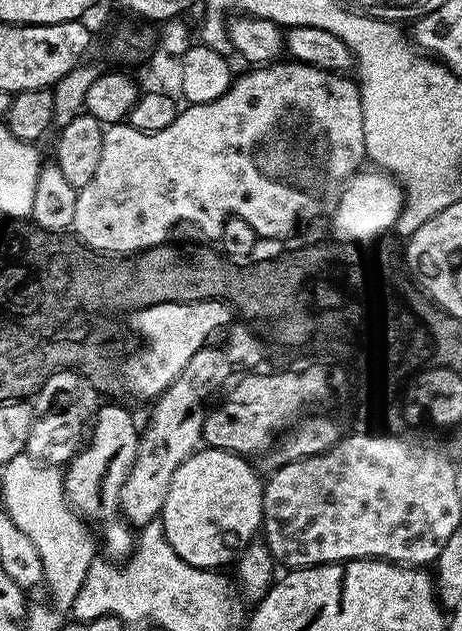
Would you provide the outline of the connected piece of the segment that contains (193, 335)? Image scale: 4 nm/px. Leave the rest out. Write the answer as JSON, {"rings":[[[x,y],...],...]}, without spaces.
{"rings":[[[204,301],[157,303],[130,314],[132,327],[147,344],[131,353],[131,364],[128,366],[131,385],[140,392],[154,393],[158,399],[178,379],[181,371],[185,371],[185,363],[189,363],[189,359],[193,359],[193,355],[197,355],[197,351],[207,344],[203,340],[204,334],[211,331],[212,326],[219,331],[219,323],[226,325],[227,315],[227,308],[206,305]]]}

